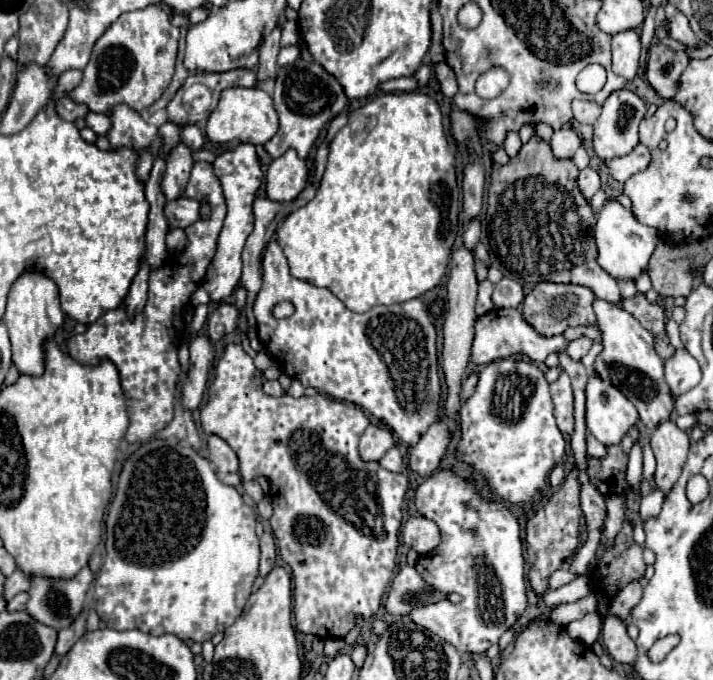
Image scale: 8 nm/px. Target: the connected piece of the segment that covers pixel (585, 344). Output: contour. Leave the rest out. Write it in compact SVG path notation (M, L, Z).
M579 338L579 340L573 340L569 346L567 346L567 350L565 350L565 354L571 358L571 360L575 360L575 362L579 362L587 352L589 352L589 348L591 348L591 340L589 338Z

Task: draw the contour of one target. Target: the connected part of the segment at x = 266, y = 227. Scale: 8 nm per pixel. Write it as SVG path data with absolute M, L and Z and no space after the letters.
M311 168L309 172L309 184L307 188L293 200L293 202L271 202L269 198L255 198L253 202L253 216L255 216L255 228L253 232L249 234L247 242L245 242L245 248L243 248L243 274L241 274L241 284L247 288L247 318L249 318L249 324L255 324L255 318L251 314L251 304L259 292L259 286L261 286L261 260L263 260L263 250L265 246L269 244L271 236L275 234L275 228L277 224L287 216L291 214L293 210L301 208L303 204L307 204L313 196L315 196L317 188L315 188L315 168Z

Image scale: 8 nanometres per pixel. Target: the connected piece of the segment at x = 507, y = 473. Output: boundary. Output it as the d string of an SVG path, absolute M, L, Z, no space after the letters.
M513 358L495 360L479 372L475 394L461 406L461 442L457 454L481 472L495 494L513 504L525 504L543 488L547 474L565 454L565 440L553 418L553 402L549 398L549 384L543 372L533 362L517 362Z

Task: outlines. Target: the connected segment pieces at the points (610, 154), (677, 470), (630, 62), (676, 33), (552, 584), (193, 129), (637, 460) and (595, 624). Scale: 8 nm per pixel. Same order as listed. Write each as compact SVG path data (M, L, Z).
M615 90L603 104L603 112L593 124L593 150L603 160L609 162L611 158L621 158L623 154L631 154L631 150L639 144L639 122L647 112L645 102L631 90Z
M667 420L661 422L653 432L651 448L657 460L655 484L663 492L669 492L683 470L689 452L689 436L687 432L679 430L673 420Z
M623 30L613 36L613 72L633 80L639 70L641 56L641 40L639 30Z
M669 2L665 4L665 16L667 16L669 24L671 24L671 38L687 44L689 48L693 48L697 44L697 38L695 38L691 26L687 22L687 16L679 8L671 6Z
M561 568L561 570L557 570L557 572L551 574L551 578L549 578L549 588L559 588L559 586L563 586L563 584L575 580L575 578L577 578L577 574L571 574L569 570Z
M197 124L183 126L183 130L181 130L181 140L183 140L185 146L197 150L197 148L203 146L203 132L201 132L201 128L199 128Z
M633 444L629 452L629 466L627 466L627 482L635 490L639 490L641 484L641 470L643 470L643 456L641 456L641 444Z
M585 614L583 618L567 624L567 632L577 642L583 642L583 644L591 646L599 638L599 632L601 632L599 614Z

